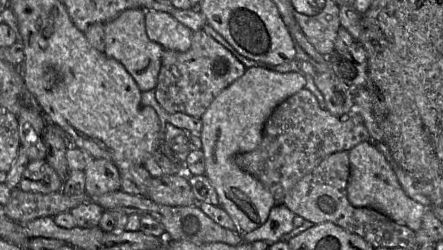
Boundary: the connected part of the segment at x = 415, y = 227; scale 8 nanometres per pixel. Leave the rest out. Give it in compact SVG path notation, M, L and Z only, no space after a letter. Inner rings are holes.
M364 141L348 151L350 177L347 187L349 202L356 207L368 207L380 211L396 223L407 226L415 233L422 227L426 207L411 199L402 189L390 163L376 148L373 141Z

